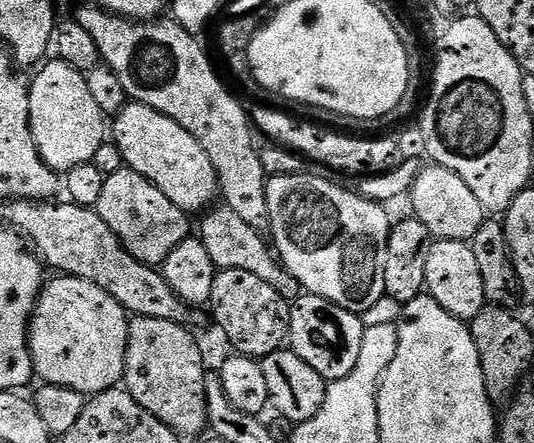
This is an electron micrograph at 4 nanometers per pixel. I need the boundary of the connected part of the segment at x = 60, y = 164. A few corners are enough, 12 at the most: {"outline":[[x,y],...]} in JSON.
{"outline":[[58,57],[29,83],[29,121],[57,173],[92,162],[105,116]]}

